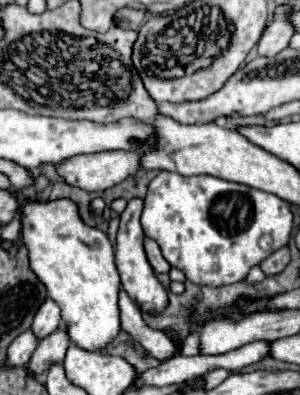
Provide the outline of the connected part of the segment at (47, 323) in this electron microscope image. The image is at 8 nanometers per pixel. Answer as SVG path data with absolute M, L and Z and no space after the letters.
M46 298L42 302L42 306L38 308L36 316L34 316L34 324L32 324L32 330L34 334L42 340L46 338L50 332L54 332L58 326L60 326L60 308L58 304L52 300L52 298Z

